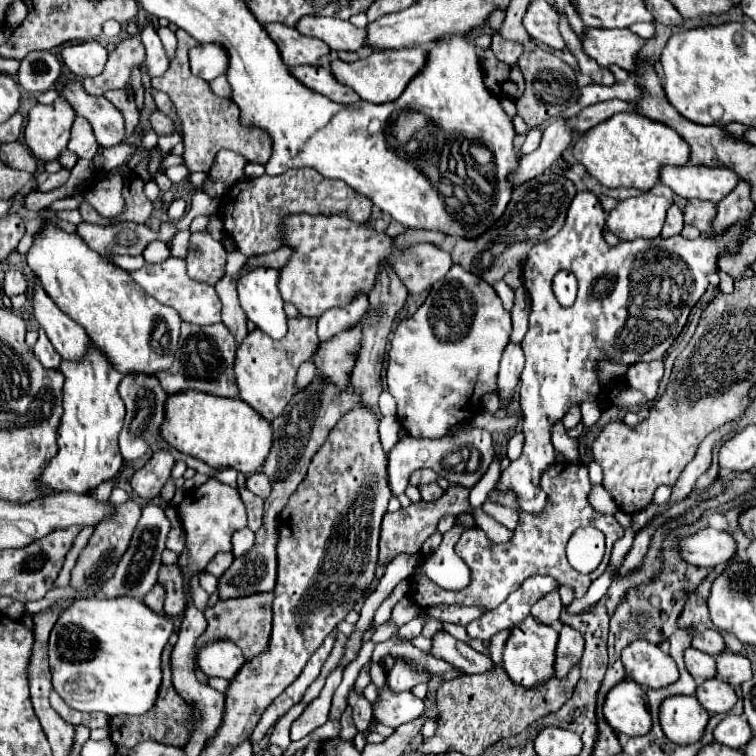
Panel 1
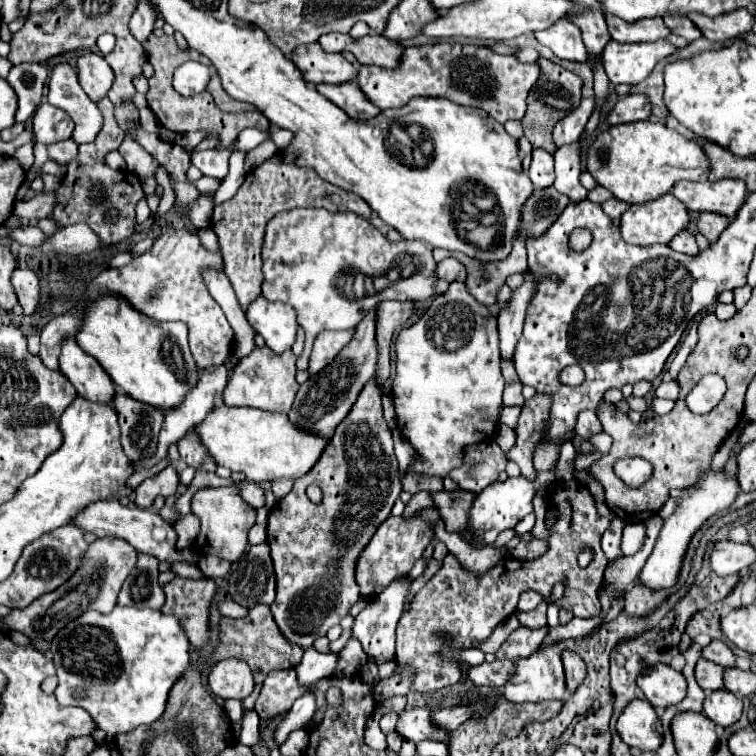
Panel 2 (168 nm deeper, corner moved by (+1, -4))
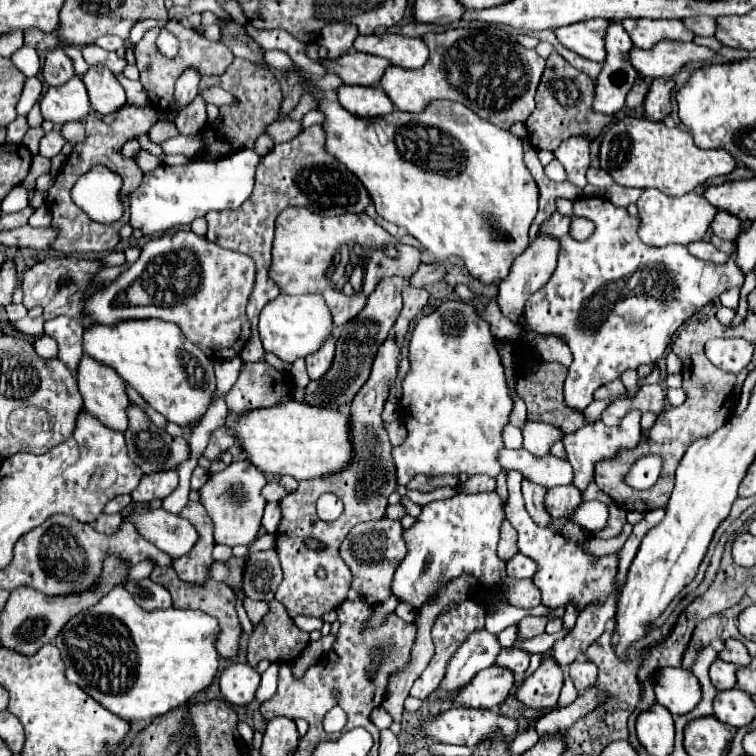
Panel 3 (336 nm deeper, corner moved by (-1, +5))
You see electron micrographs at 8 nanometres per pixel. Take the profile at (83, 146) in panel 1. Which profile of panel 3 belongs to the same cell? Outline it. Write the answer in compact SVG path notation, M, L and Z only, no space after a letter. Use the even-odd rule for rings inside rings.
M54 128L52 132L48 132L48 134L40 140L38 154L40 154L40 156L46 156L46 158L54 158L56 154L60 154L60 150L62 150L64 144L66 144L66 142L64 142L60 130Z

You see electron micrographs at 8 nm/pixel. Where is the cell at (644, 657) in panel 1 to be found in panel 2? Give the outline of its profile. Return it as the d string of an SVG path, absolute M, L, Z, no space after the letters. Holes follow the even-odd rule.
M656 663L648 669L642 669L642 673L636 679L636 685L652 703L652 707L660 709L678 703L686 695L684 675L680 671L674 671L666 663Z

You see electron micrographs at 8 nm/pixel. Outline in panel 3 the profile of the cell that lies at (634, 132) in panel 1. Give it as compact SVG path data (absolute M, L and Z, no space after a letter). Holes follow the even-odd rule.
M624 118L608 126L600 146L600 168L606 170L616 184L628 188L658 188L668 196L682 196L702 186L708 178L728 176L734 172L736 160L726 150L698 150L690 132L680 126L666 126L646 118Z

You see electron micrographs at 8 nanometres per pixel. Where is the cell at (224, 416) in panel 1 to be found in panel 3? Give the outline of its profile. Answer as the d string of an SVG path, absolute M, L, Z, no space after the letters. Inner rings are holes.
M288 400L266 410L242 414L242 418L236 418L232 432L244 452L248 452L250 462L254 462L254 466L258 466L264 474L290 474L296 480L324 478L346 470L354 458L350 416L332 408Z

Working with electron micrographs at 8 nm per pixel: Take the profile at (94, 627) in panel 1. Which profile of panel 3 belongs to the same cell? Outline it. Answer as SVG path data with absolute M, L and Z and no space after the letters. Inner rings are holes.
M124 584L114 586L96 606L86 612L76 614L58 634L56 646L66 664L66 678L78 684L96 702L106 706L110 712L134 722L156 718L194 700L200 692L208 690L218 672L218 652L216 638L220 634L218 620L204 614L202 610L142 610L130 594L126 594Z

